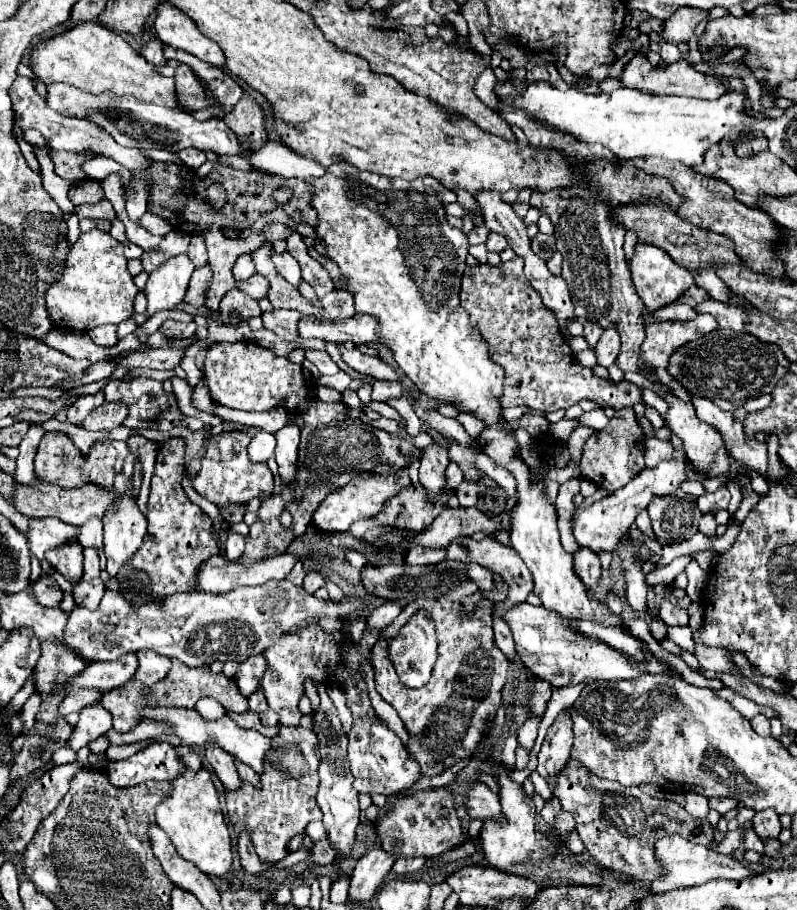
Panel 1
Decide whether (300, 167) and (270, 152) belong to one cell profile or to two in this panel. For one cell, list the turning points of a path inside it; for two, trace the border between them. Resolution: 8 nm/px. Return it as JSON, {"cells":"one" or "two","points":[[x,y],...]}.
{"cells":"one","points":[[285,160]]}

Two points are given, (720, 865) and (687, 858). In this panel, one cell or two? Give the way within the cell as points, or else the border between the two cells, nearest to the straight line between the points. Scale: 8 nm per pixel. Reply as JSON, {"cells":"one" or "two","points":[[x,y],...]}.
{"cells":"one","points":[[703,863]]}

